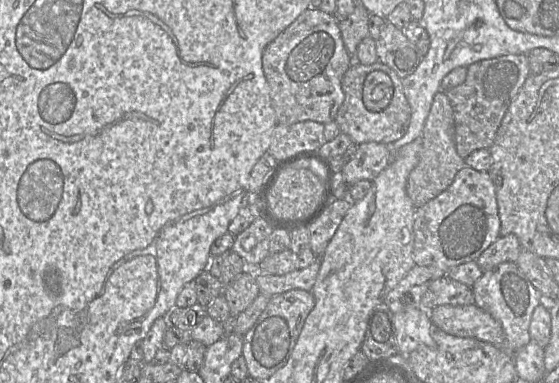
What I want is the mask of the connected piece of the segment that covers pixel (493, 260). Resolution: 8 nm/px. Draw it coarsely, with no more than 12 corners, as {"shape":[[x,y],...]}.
{"shape":[[514,234],[500,236],[476,262],[484,273],[516,263],[522,246]]}

